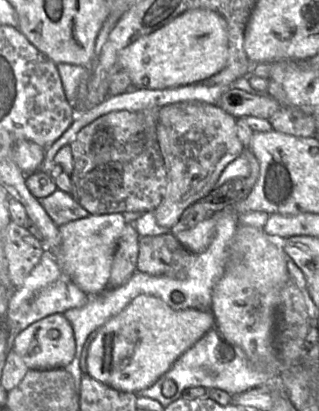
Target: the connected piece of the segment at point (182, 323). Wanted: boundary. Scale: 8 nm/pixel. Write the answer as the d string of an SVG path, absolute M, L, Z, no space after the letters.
M141 294L97 331L87 356L87 374L118 391L138 393L152 386L174 362L215 327L212 312L173 310L161 299Z

